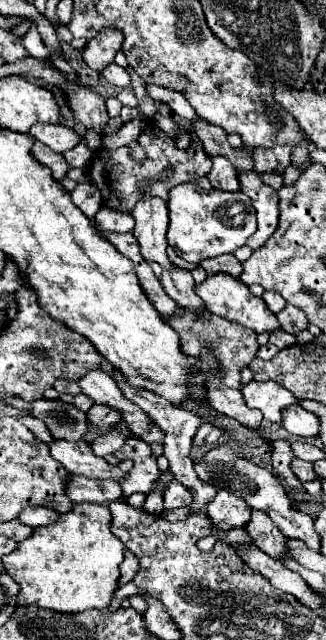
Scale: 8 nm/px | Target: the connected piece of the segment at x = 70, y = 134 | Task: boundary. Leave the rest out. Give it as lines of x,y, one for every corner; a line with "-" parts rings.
36,123
36,127
32,127
30,135
56,153
64,153
64,151
68,151
80,143
80,135
74,129
64,127
60,123
58,125

